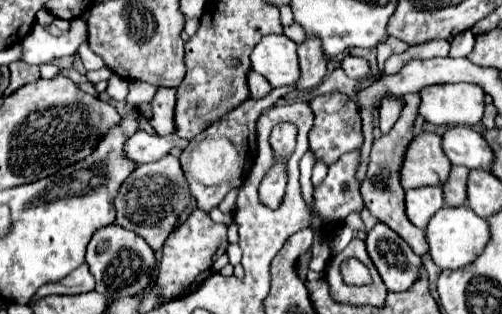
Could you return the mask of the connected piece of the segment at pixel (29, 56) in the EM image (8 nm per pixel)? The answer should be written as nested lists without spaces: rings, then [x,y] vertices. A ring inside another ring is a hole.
[[[80,18],[72,19],[68,33],[58,37],[44,31],[44,27],[34,25],[32,31],[22,41],[22,47],[24,47],[22,61],[30,65],[50,63],[52,59],[58,59],[62,55],[74,55],[86,40],[87,23]]]

